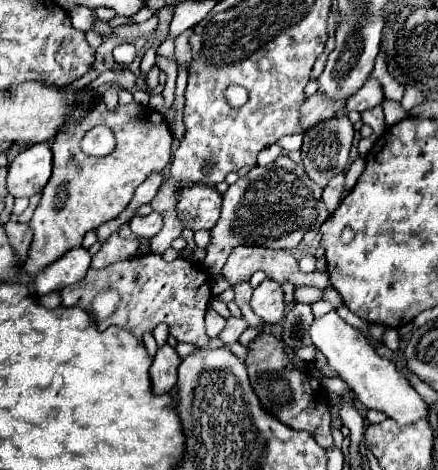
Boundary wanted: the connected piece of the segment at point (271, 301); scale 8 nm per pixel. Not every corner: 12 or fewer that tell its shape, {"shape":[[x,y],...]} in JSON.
{"shape":[[281,283],[253,289],[251,309],[263,323],[285,317]]}

